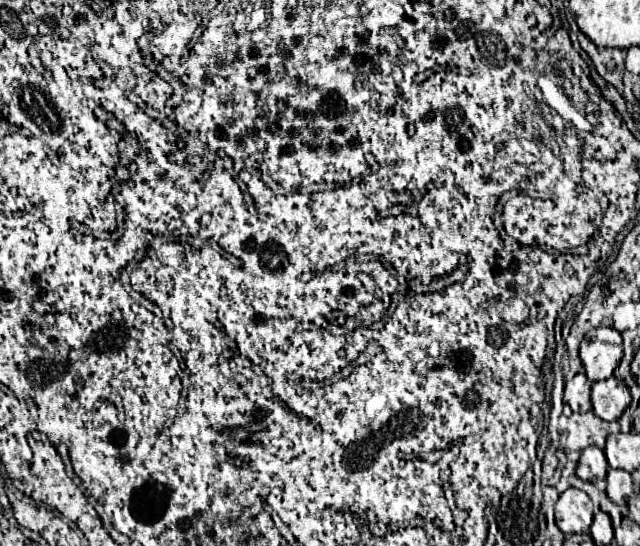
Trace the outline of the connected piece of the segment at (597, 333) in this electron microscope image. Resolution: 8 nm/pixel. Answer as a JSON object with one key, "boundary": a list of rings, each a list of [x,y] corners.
{"boundary":[[[593,328],[581,340],[579,356],[585,368],[585,374],[591,382],[611,378],[613,370],[619,366],[623,356],[621,334],[615,328]]]}

